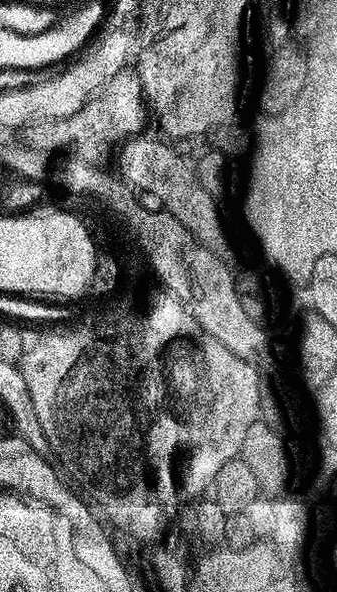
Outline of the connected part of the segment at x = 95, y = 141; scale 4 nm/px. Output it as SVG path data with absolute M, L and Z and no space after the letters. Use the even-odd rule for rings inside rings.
M122 69L108 79L101 90L73 115L54 119L44 128L46 148L66 147L74 156L88 161L101 161L111 147L144 132L147 104L141 93L141 82L132 70Z

